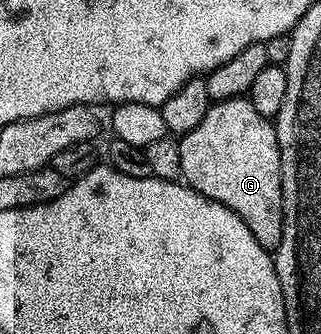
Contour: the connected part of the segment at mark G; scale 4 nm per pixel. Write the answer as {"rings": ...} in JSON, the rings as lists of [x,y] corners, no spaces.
{"rings":[[[247,97],[213,102],[201,123],[179,140],[182,179],[208,199],[226,205],[254,233],[254,241],[269,253],[280,248],[284,232],[284,202],[280,150],[273,120],[262,117]]]}

